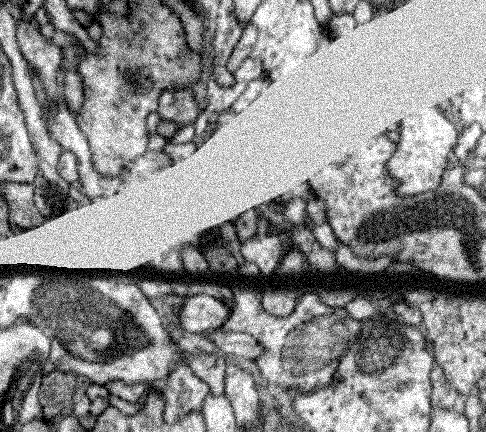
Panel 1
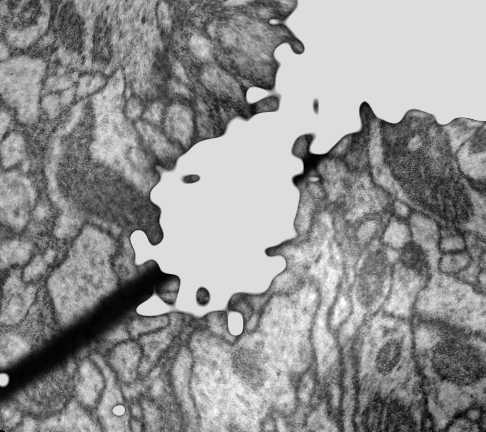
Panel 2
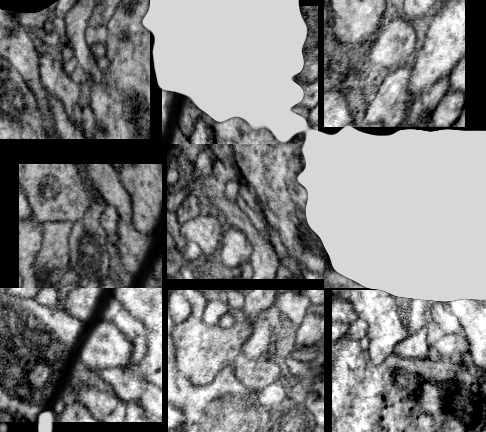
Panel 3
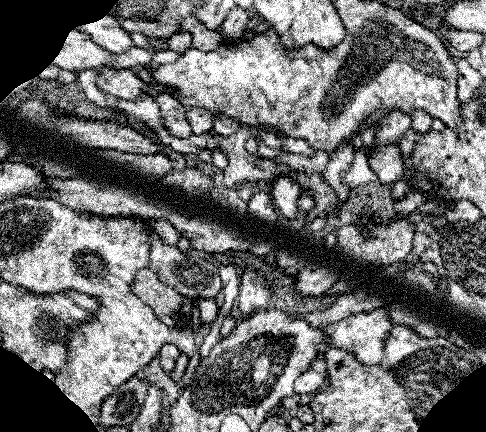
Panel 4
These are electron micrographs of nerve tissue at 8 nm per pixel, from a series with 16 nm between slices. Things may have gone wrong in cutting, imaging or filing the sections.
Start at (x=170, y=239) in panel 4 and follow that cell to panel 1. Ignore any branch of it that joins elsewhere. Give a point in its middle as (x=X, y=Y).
(x=68, y=166)

